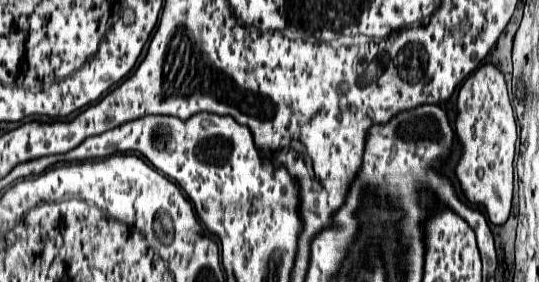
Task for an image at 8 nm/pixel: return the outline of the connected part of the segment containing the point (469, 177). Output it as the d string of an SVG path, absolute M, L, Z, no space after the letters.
M486 63L480 69L476 69L460 87L458 91L458 101L456 101L456 121L454 121L454 131L456 137L460 141L462 147L462 155L460 161L454 169L456 179L466 195L466 199L470 203L482 205L486 209L486 215L490 219L492 225L504 225L510 217L510 209L512 209L512 171L514 171L514 159L516 154L516 142L518 141L518 129L516 129L516 117L508 99L508 89L506 89L506 81L502 71L492 65Z

